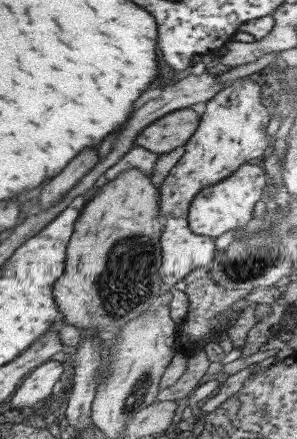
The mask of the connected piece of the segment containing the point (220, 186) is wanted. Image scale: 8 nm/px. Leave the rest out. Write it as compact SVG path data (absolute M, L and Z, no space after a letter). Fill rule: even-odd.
M242 163L232 175L218 181L216 185L202 187L188 205L186 223L192 233L196 235L217 238L226 231L244 231L246 223L253 218L254 203L263 195L262 189L266 185L266 175L259 166Z

